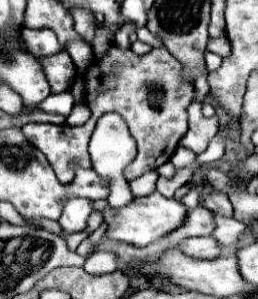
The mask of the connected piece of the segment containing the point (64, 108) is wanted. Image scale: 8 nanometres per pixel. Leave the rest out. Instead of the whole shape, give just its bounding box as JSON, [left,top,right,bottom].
[23,92,71,116]

